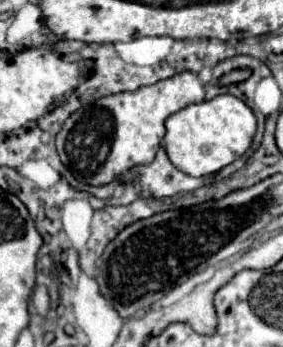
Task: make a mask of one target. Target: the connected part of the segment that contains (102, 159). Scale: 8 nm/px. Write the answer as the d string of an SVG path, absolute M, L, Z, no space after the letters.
M181 71L155 85L139 87L137 91L123 91L101 97L69 115L57 133L57 151L61 161L71 169L77 181L87 185L105 185L135 165L151 163L155 151L163 143L165 119L179 109L201 103L205 99L205 85L197 73Z

